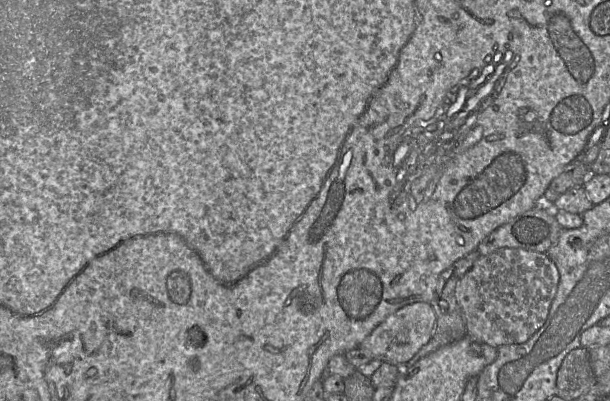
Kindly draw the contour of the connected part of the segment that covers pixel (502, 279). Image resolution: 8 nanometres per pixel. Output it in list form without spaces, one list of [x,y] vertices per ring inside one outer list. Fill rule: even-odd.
[[[502,248],[480,255],[455,287],[466,335],[495,348],[525,343],[545,323],[559,280],[557,266],[546,253]]]

